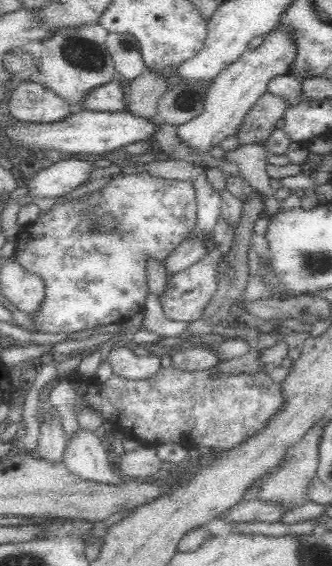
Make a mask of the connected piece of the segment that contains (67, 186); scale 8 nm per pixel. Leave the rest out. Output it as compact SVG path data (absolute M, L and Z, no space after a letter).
M62 156L57 163L53 163L48 169L38 171L29 179L29 195L21 202L28 201L28 197L52 197L56 198L72 191L78 185L85 183L90 174L95 170L93 163L84 159L74 159Z

